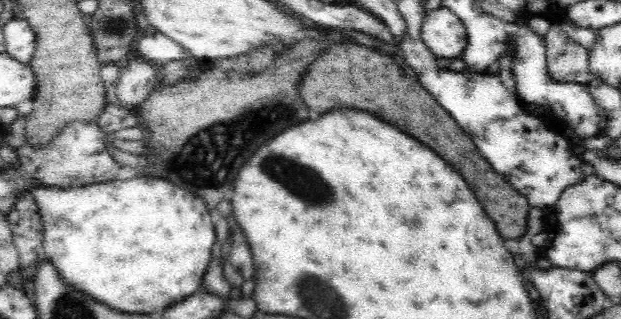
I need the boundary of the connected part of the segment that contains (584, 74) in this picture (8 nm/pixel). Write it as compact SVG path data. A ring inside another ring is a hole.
M552 23L544 37L549 76L556 83L588 85L594 78L588 66L589 51L574 43L556 23Z

